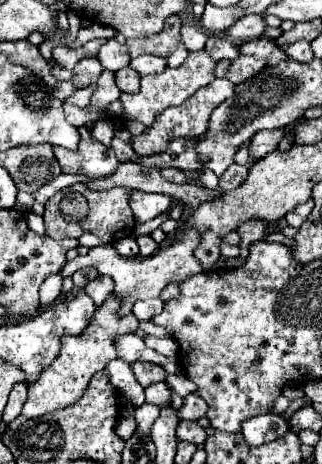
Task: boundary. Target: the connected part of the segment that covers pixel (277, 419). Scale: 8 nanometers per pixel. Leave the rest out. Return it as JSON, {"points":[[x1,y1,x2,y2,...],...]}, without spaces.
{"points":[[258,414,242,422,242,436,248,446,262,446,288,432,288,422,278,414]]}

